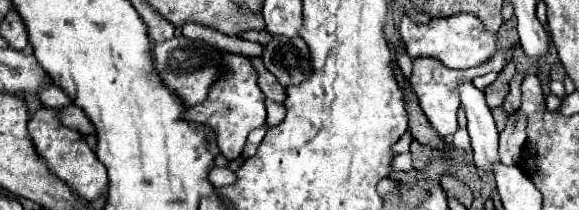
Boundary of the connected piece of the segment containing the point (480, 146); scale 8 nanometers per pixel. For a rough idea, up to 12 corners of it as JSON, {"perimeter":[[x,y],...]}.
{"perimeter":[[471,81],[459,85],[473,161],[493,175],[499,131],[485,95]]}

